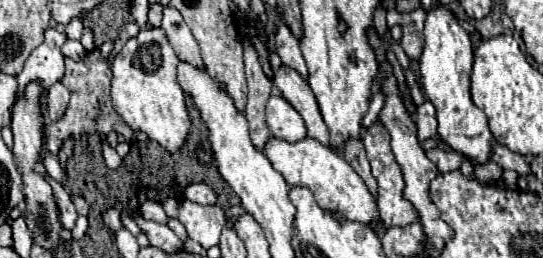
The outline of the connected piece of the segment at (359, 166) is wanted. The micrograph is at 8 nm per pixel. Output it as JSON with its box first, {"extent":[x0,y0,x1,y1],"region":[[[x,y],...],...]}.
{"extent":[343,138,377,194],"region":[[[349,138],[349,140],[345,142],[345,146],[343,146],[343,158],[345,158],[345,160],[353,166],[353,170],[365,180],[367,188],[371,190],[371,194],[375,194],[377,184],[375,184],[375,178],[371,176],[369,160],[367,160],[367,156],[365,156],[365,148],[363,148],[361,140]]]}

